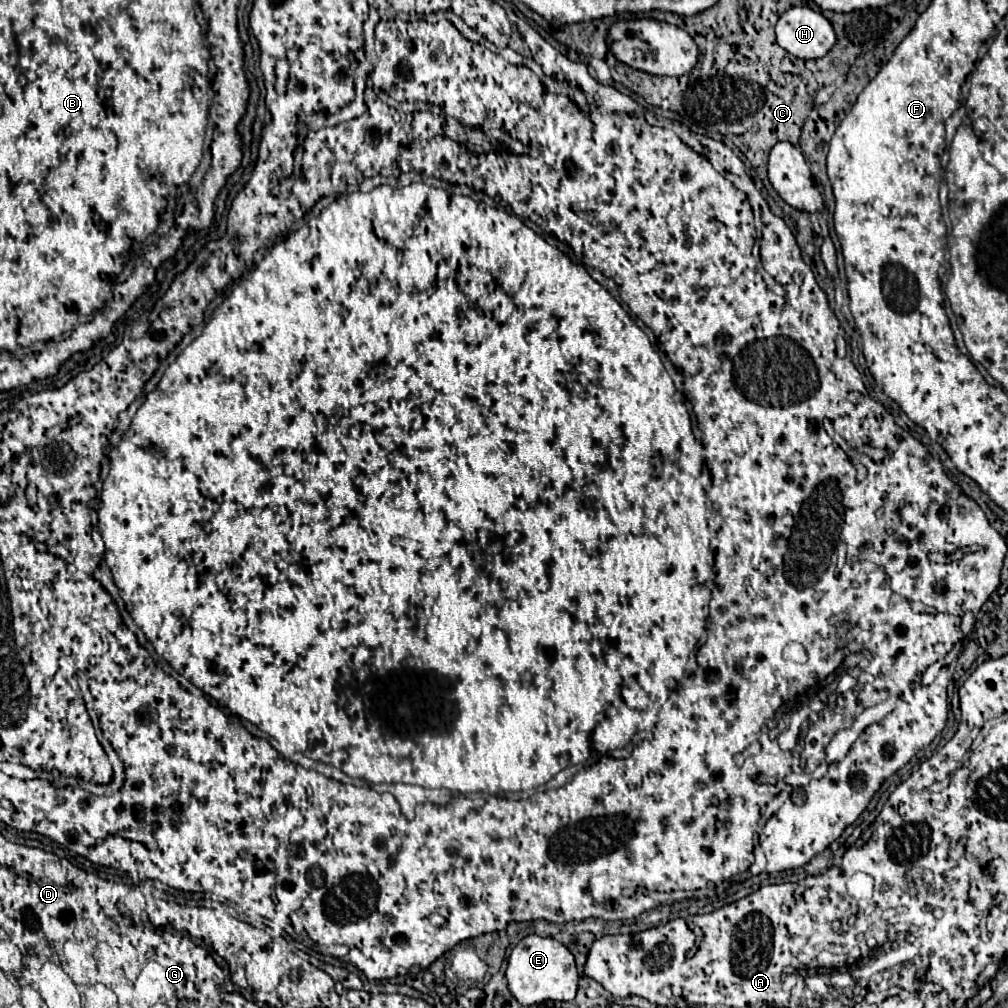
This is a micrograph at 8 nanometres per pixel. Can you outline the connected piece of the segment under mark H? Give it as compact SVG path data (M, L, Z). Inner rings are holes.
M807 6L789 8L777 22L777 44L803 60L823 58L837 42L831 22Z

